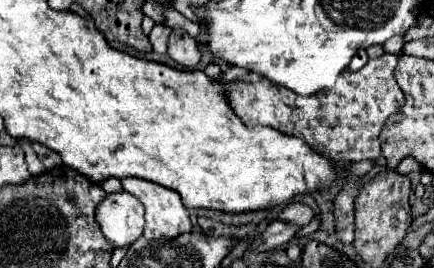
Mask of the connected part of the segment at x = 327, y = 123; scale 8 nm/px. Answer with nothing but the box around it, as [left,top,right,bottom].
[224,52,404,162]

